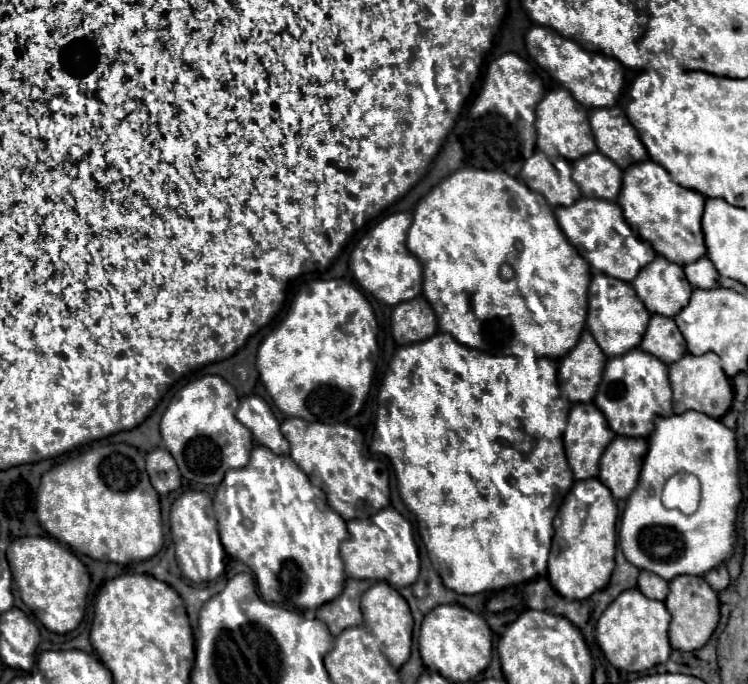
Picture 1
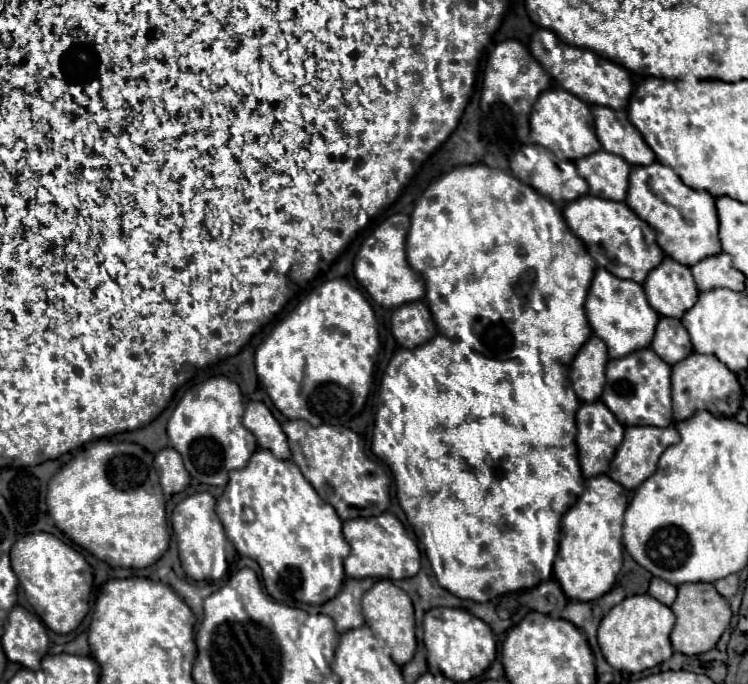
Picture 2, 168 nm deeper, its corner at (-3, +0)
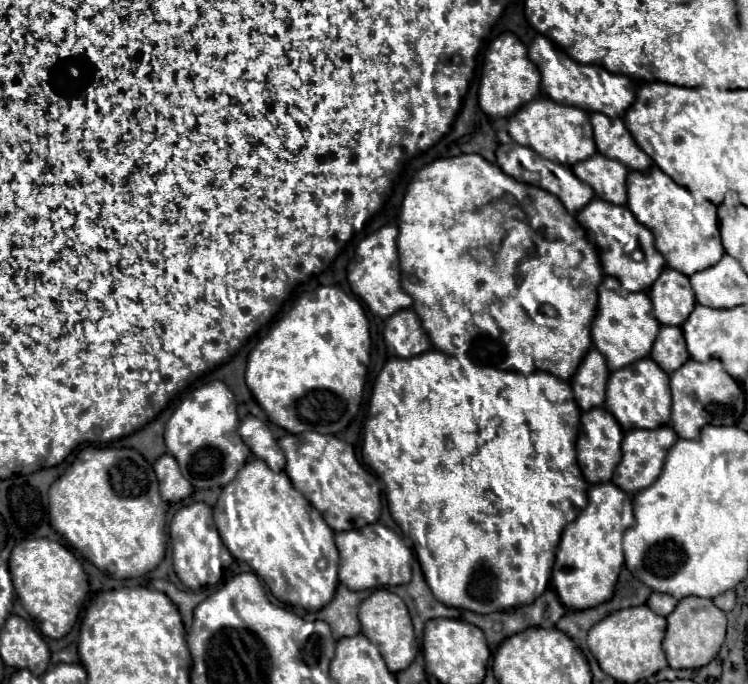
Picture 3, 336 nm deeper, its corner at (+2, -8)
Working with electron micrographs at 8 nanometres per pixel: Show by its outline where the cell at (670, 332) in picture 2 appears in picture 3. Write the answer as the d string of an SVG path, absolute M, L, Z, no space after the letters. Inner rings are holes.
M661 326L659 336L657 336L657 340L653 344L653 350L651 350L651 358L667 374L671 374L677 368L681 368L681 364L685 364L689 360L689 352L687 352L681 328Z

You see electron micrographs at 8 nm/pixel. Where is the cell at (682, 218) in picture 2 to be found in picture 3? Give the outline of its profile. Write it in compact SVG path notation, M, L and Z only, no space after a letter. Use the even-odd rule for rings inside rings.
M651 166L643 172L631 170L627 176L627 208L655 236L657 250L673 270L691 276L721 260L725 254L717 224L717 206L700 192L689 192L669 178L661 168Z

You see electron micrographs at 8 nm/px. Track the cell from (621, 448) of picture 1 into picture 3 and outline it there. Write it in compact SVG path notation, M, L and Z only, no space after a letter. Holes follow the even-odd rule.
M661 426L655 430L627 432L627 436L623 440L623 460L615 468L613 484L617 484L621 490L625 490L629 494L635 494L635 492L647 488L649 484L653 484L653 480L657 480L657 476L661 474L665 456L669 452L669 448L675 444L675 440L677 440L677 434L669 426Z

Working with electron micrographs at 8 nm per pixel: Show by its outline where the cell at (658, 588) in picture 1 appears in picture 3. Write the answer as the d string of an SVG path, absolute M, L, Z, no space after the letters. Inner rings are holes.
M653 592L647 600L647 606L657 612L659 616L669 616L669 612L673 612L673 608L677 606L677 600L669 594L661 594L661 592Z

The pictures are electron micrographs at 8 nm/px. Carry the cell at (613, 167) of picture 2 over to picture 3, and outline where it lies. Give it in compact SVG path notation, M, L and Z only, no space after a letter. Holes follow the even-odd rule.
M593 154L589 160L581 160L573 166L579 180L589 184L595 194L613 204L627 202L627 168L619 160L611 160L601 154Z

